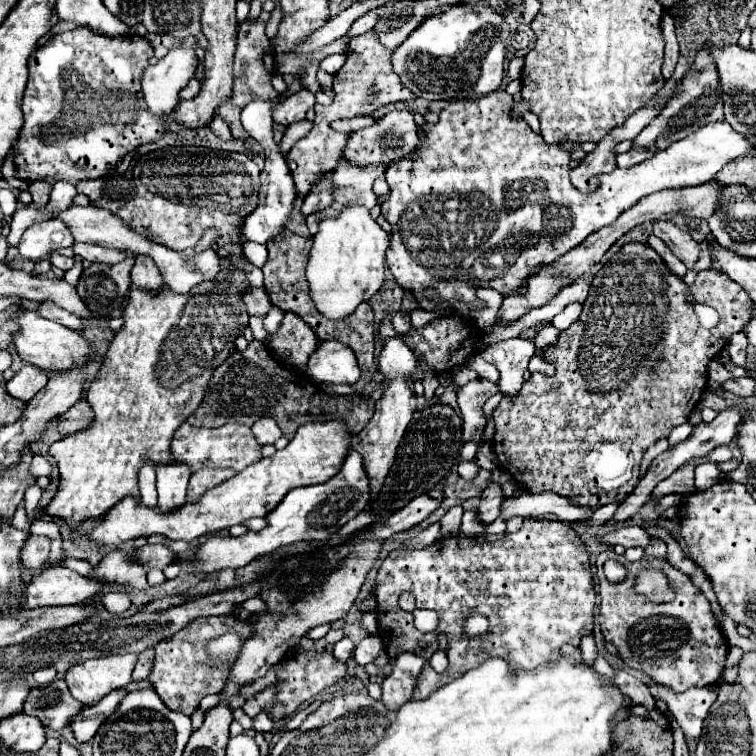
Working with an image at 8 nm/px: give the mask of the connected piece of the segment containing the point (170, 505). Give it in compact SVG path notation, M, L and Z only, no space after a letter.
M170 462L166 466L156 466L158 476L158 506L164 512L182 508L186 504L186 486L190 478L190 468L186 464Z

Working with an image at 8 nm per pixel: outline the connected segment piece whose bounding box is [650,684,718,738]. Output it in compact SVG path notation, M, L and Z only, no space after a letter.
M654 684L652 694L656 700L664 700L668 710L674 714L678 724L684 730L686 738L698 738L704 726L704 718L708 716L708 708L716 700L716 686L710 688L690 688L682 694L666 690L666 686Z

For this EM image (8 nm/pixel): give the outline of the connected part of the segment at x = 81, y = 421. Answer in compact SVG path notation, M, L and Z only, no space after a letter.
M78 400L78 404L74 404L58 418L60 434L68 436L74 432L82 432L80 428L86 428L86 424L90 424L90 416L94 416L94 412L90 412L90 404L86 400Z

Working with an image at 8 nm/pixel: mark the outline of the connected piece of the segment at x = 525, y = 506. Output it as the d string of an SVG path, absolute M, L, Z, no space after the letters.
M522 490L516 496L510 496L502 502L502 512L500 518L506 522L512 516L522 516L522 518L540 518L552 514L562 522L576 522L576 520L586 520L592 516L590 508L578 508L570 504L564 496L558 496L554 492L540 492L540 494L530 494Z

